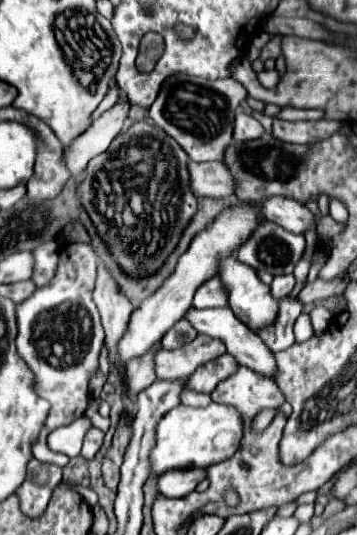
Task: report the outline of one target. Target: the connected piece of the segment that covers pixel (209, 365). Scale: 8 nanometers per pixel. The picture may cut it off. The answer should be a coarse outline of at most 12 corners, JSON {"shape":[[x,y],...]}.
{"shape":[[231,354],[201,364],[187,388],[211,394],[237,368]]}

